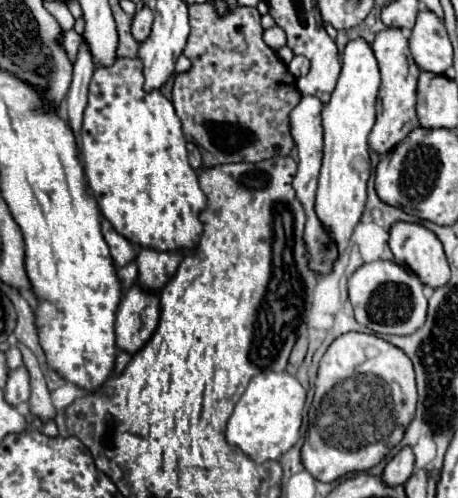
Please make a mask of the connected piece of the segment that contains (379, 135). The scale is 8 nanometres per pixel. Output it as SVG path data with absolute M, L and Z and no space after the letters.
M399 28L381 30L375 36L375 42L371 48L381 70L381 88L377 98L377 122L373 130L369 132L369 146L375 152L385 154L397 142L401 142L415 126L419 126L415 116L415 90L417 90L419 66L413 62L407 38L401 34Z

